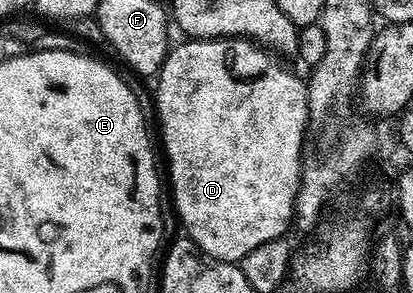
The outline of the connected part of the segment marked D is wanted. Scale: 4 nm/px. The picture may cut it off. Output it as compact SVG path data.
M220 37L217 39L188 38L187 43L179 43L168 50L163 68L157 76L159 84L155 87L155 107L159 110L159 127L163 130L163 147L167 150L167 159L171 162L171 191L175 194L175 211L183 222L186 234L207 255L217 257L226 263L239 263L257 245L265 241L284 238L288 234L287 226L296 218L295 199L299 196L299 183L303 180L305 162L305 142L307 122L312 118L307 100L307 84L304 76L294 75L278 54L272 53L266 46L247 37Z

